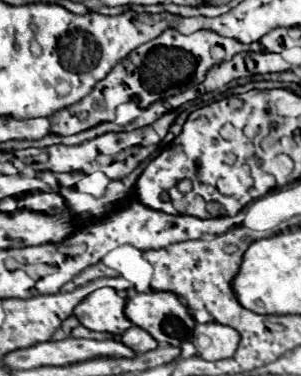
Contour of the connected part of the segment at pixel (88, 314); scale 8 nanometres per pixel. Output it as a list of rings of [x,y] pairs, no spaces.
[[[103,287],[87,295],[83,299],[73,315],[79,319],[79,323],[91,331],[103,331],[111,335],[121,335],[131,327],[131,321],[123,313],[125,309],[125,297],[121,297],[115,289]]]

